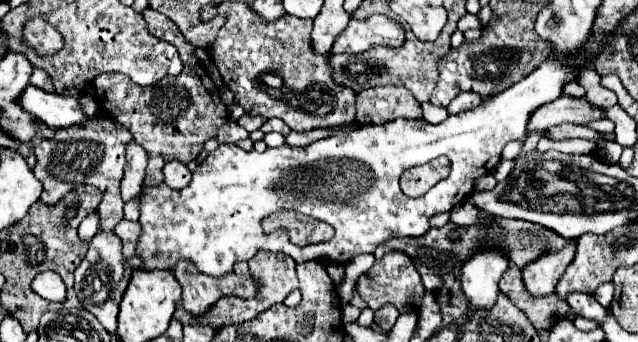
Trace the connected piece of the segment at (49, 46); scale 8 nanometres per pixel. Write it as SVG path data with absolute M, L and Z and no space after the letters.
M41 18L29 19L23 28L23 41L25 45L33 47L37 55L53 55L61 49L63 37L61 33Z

